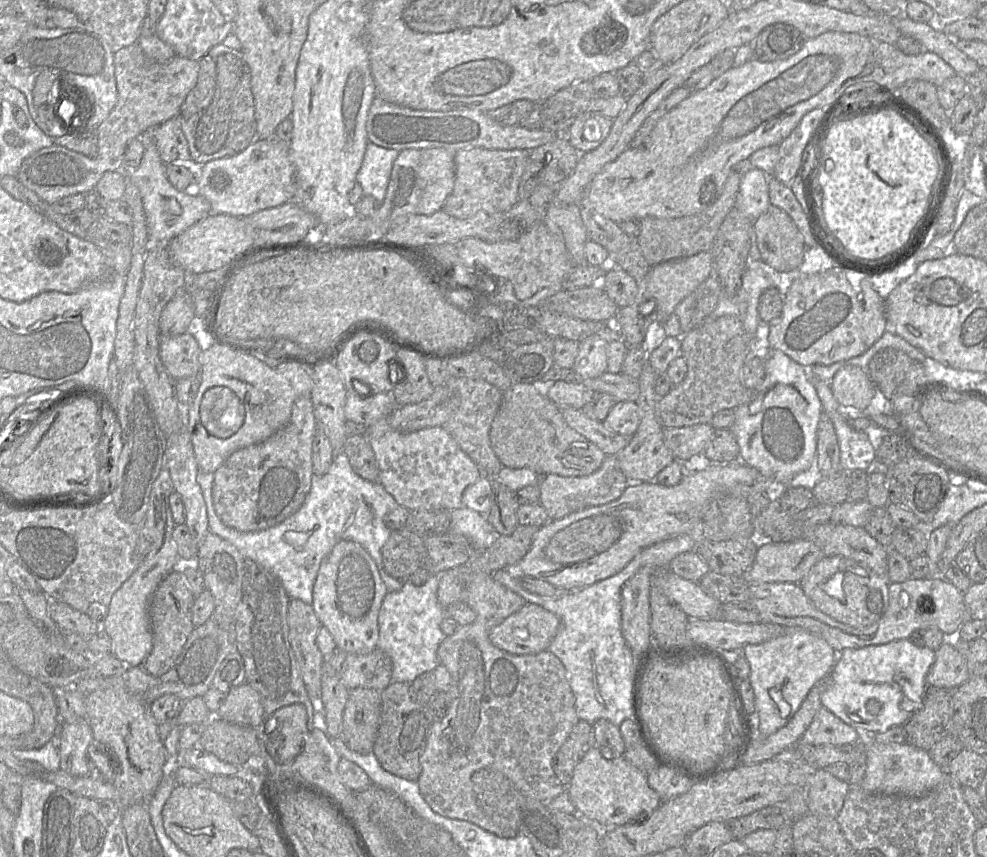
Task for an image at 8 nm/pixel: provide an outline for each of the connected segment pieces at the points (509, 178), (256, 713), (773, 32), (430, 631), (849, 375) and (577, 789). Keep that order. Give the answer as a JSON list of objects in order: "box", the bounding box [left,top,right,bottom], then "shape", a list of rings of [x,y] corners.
[{"box":[442,148,529,218],"shape":[[[471,148],[455,153],[454,189],[442,209],[457,218],[469,218],[479,211],[489,214],[510,209],[518,200],[518,188],[524,173],[529,150]]]},{"box":[213,682,263,729],"shape":[[[244,682],[230,691],[224,703],[213,713],[225,721],[256,729],[262,720],[263,706],[258,692]]]},{"box":[752,24,807,63],"shape":[[[789,24],[770,25],[752,42],[754,59],[762,63],[788,59],[799,52],[807,40],[805,35]]]},{"box":[377,575,446,683],"shape":[[[432,575],[421,586],[405,581],[399,591],[388,592],[378,615],[377,647],[392,661],[391,683],[411,683],[421,674],[433,671],[439,664],[437,650],[446,635],[441,630],[445,609],[437,599],[438,577]]]},{"box":[830,365,877,410],"shape":[[[846,365],[830,381],[832,393],[840,405],[865,410],[876,394],[877,387],[860,367]]]},{"box":[565,747,663,827],"shape":[[[591,747],[576,765],[573,777],[565,792],[568,793],[575,807],[575,813],[585,819],[586,825],[597,827],[616,827],[638,821],[655,811],[663,800],[648,783],[648,774],[632,765],[624,756],[608,758],[600,753],[597,747]]]}]

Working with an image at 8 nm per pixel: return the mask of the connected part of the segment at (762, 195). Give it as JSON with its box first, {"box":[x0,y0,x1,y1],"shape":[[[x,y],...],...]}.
{"box":[735,168,770,221],"shape":[[[759,168],[743,174],[735,207],[755,221],[770,206],[768,175]]]}

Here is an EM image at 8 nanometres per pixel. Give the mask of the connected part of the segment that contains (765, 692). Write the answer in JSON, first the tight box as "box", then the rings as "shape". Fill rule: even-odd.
{"box":[742,628,838,736],"shape":[[[787,628],[779,637],[742,648],[750,665],[748,679],[755,694],[760,736],[773,734],[792,718],[810,690],[831,673],[838,655],[824,639],[799,628]]]}

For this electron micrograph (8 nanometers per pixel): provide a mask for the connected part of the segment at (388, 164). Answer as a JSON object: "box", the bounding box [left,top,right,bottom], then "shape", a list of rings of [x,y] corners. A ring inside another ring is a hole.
{"box":[357,142,399,203],"shape":[[[372,142],[368,143],[357,174],[357,183],[362,186],[364,195],[372,196],[382,203],[387,193],[392,167],[399,152]]]}

